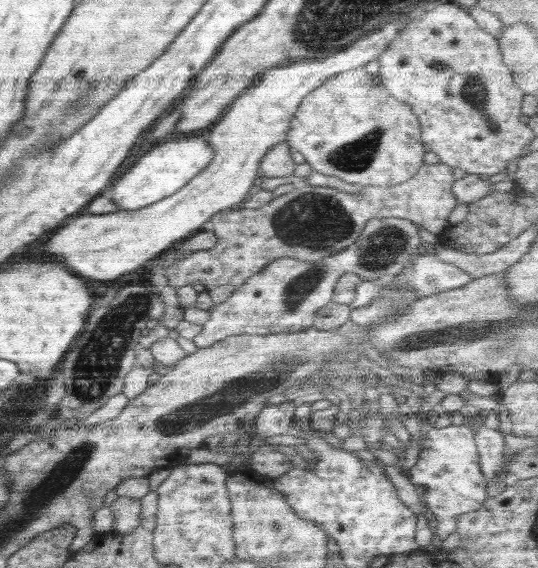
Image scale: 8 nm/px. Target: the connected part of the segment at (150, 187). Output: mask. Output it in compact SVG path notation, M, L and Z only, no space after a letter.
M191 137L183 141L171 141L165 145L159 145L151 149L147 155L143 155L115 185L108 189L113 193L113 200L121 211L136 210L147 207L164 197L173 195L196 175L201 174L213 160L213 146L207 137Z

